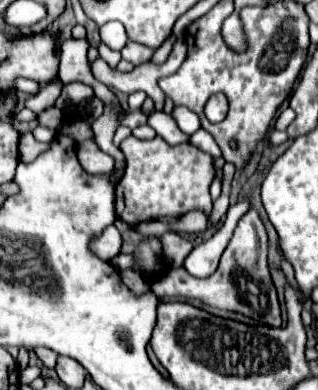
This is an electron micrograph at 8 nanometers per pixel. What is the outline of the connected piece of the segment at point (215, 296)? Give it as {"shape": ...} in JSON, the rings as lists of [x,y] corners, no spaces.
{"shape":[[[250,210],[240,218],[232,240],[220,258],[220,266],[212,276],[194,278],[183,266],[168,268],[168,272],[164,272],[164,276],[160,276],[160,280],[152,282],[152,290],[158,294],[160,300],[166,300],[166,298],[200,300],[200,302],[220,308],[220,310],[242,312],[244,316],[252,318],[256,324],[280,326],[282,324],[280,304],[278,304],[276,288],[270,280],[266,256],[268,256],[268,236],[266,236],[264,224],[262,224],[260,216],[254,210]]]}

